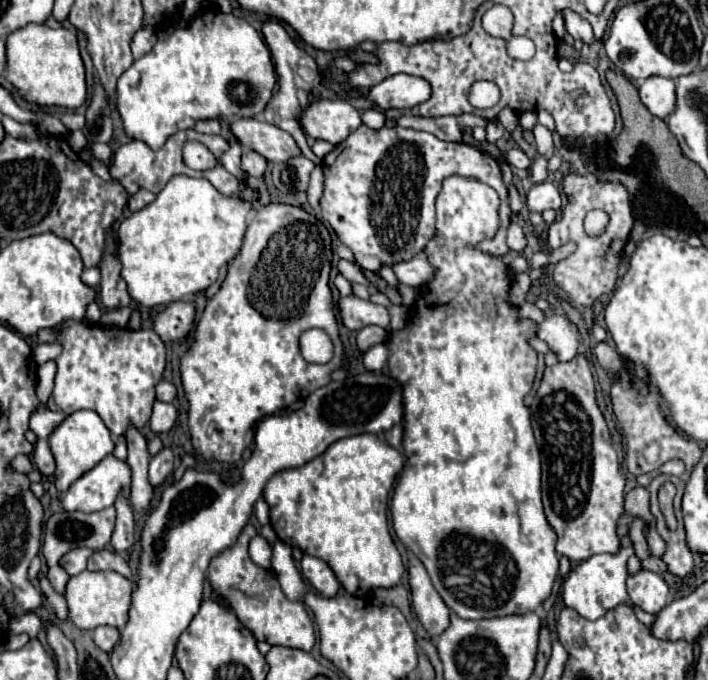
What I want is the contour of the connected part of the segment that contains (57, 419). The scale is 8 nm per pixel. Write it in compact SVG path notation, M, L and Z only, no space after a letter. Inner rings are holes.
M38 406L38 410L32 414L30 418L30 430L38 436L38 438L50 438L50 434L56 430L56 426L66 418L66 414L62 412L54 412L50 408Z

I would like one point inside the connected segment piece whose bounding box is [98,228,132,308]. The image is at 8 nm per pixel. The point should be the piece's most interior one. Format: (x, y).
(113, 292)

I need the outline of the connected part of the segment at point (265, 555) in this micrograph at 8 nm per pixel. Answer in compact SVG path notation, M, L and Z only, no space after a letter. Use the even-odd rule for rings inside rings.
M260 534L254 536L250 542L250 558L262 568L270 568L270 554L272 554L270 542Z

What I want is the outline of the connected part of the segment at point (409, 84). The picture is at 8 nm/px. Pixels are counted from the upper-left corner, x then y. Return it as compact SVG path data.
M394 74L372 86L366 98L380 110L414 108L430 98L430 84L418 76Z

